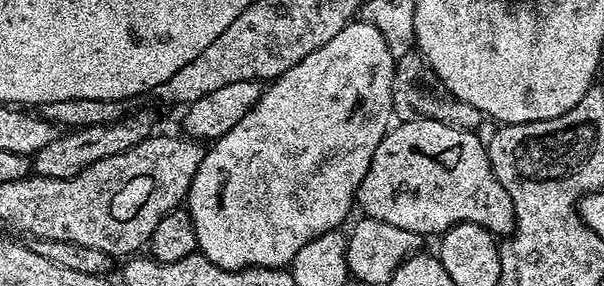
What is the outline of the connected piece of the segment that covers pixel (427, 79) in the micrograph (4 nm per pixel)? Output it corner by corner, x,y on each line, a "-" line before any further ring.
416,50
396,57
393,65
393,116
401,122
407,120
443,122
464,132
476,132
483,119
483,113
475,106
455,98
455,94
451,94
451,90
443,86
435,70

